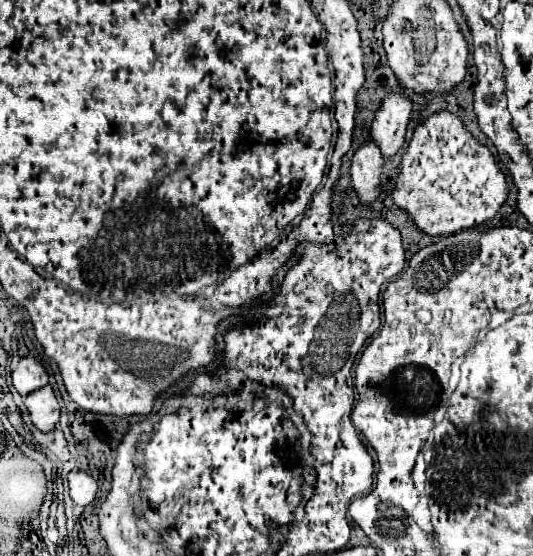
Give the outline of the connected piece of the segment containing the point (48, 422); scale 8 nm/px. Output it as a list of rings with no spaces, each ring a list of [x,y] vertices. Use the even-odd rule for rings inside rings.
[[[44,386],[32,394],[26,396],[26,408],[30,412],[32,424],[42,430],[50,432],[56,428],[58,418],[60,418],[60,406],[56,402],[56,396],[50,386]]]

